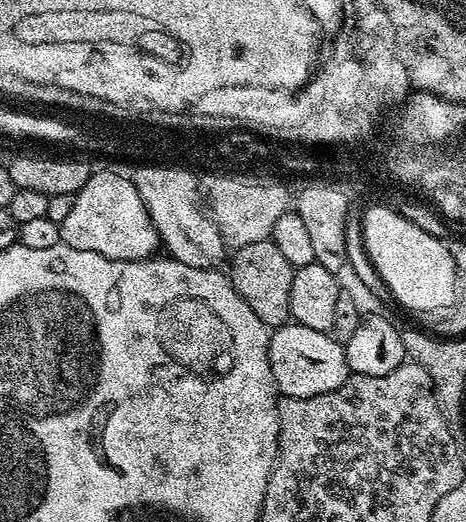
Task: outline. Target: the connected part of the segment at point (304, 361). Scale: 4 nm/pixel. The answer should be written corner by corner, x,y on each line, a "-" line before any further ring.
287,322
270,334
268,362
272,366
272,378
282,396
312,398
316,394
328,394
336,390
351,375
346,361
346,349
329,332
308,330

